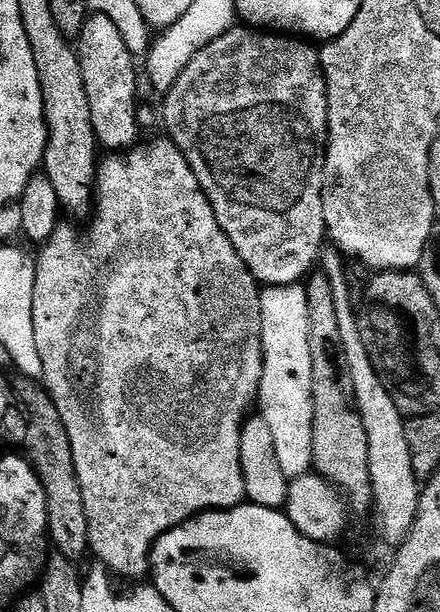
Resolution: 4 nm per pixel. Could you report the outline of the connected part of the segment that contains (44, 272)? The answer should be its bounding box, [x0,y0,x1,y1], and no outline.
[32,136,264,580]

